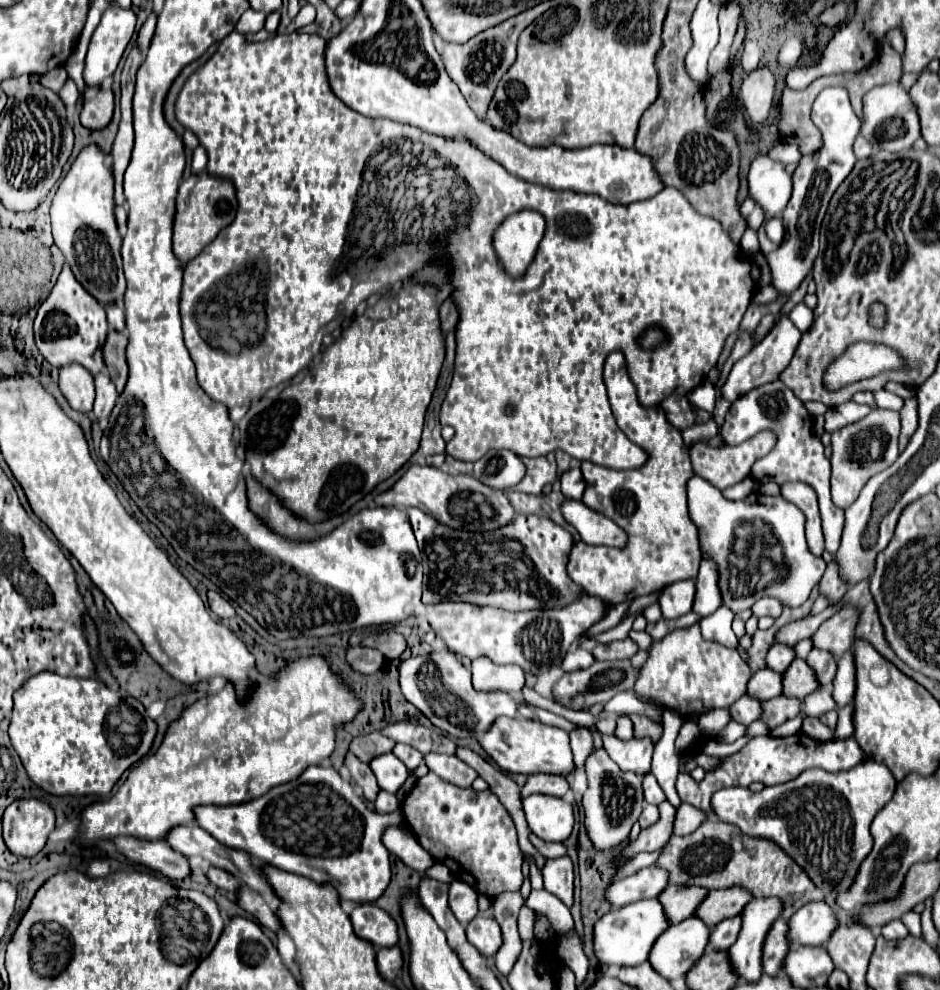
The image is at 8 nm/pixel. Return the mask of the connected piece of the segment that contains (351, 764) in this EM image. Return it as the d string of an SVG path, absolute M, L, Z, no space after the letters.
M347 753L345 757L345 767L349 769L355 785L361 789L361 795L365 801L375 801L377 793L381 791L377 785L377 779L371 771L371 767L367 763L363 763L361 759L357 759L353 753Z

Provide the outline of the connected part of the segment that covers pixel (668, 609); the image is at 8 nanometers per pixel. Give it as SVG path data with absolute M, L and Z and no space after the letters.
M695 579L677 581L677 583L667 585L661 591L661 597L659 597L663 617L665 619L675 619L675 617L681 617L681 615L689 613L693 609L695 589L697 589Z

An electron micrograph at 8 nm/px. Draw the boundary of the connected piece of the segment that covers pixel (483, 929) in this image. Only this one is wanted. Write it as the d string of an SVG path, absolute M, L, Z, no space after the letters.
M477 915L469 925L467 925L467 939L471 945L477 947L481 955L495 955L499 947L503 945L503 935L501 927L497 921L489 915Z

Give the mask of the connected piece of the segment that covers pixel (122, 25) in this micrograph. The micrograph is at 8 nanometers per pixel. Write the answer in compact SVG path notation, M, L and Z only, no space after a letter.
M111 5L103 17L99 27L95 29L87 59L85 59L85 83L91 87L99 87L103 79L111 77L119 65L119 59L133 37L135 31L135 13L131 9L121 9Z

